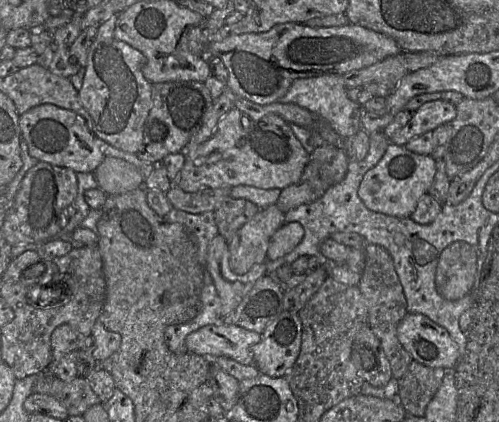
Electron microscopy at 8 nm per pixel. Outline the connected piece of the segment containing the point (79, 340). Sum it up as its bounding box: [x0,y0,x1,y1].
[48,325,94,371]

